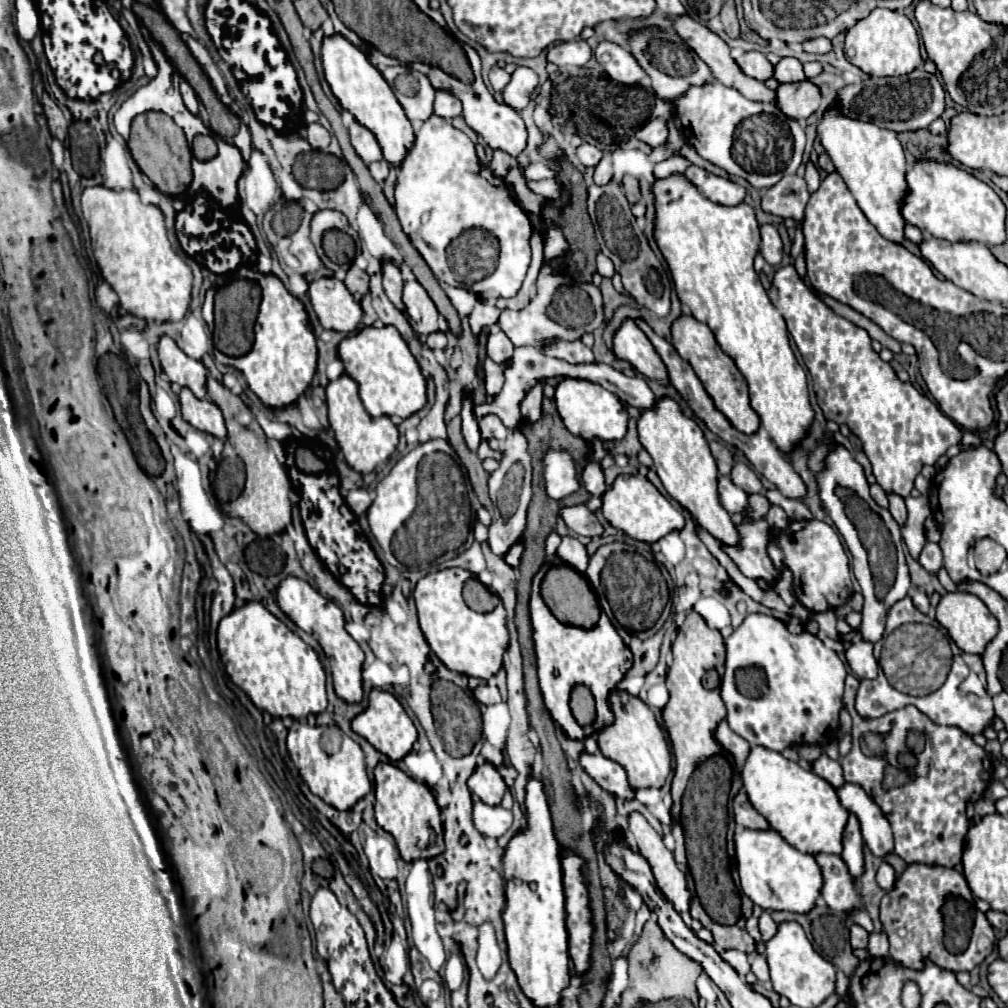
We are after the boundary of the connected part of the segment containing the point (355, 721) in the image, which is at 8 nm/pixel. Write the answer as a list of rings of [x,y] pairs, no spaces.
[[[376,688],[368,696],[366,710],[352,718],[352,730],[356,734],[360,734],[362,738],[366,738],[378,752],[386,754],[392,762],[402,760],[414,748],[416,738],[418,738],[414,722],[408,718],[408,714],[404,712],[404,708],[396,700],[396,696],[392,696],[388,692],[382,692],[382,690],[376,690]]]

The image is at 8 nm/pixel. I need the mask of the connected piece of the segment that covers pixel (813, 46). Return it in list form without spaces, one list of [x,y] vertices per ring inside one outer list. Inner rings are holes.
[[[814,38],[814,40],[806,40],[804,42],[804,50],[812,52],[812,54],[826,54],[832,50],[832,42],[828,38]]]

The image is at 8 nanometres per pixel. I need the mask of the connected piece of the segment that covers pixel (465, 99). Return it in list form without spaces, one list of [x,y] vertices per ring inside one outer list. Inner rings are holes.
[[[468,45],[466,53],[469,64],[472,66],[472,70],[474,70],[474,78],[476,78],[476,82],[472,82],[472,84],[464,84],[458,78],[442,72],[440,68],[432,68],[428,64],[414,64],[414,68],[420,70],[422,74],[426,74],[428,80],[430,80],[430,84],[436,90],[446,90],[446,92],[454,94],[462,102],[466,124],[474,132],[478,132],[492,150],[500,148],[500,150],[508,152],[510,156],[518,156],[526,148],[526,126],[524,126],[524,120],[520,118],[520,114],[514,108],[510,108],[508,104],[500,104],[500,102],[494,100],[494,96],[488,92],[488,88],[482,82],[482,62],[480,62],[480,56],[476,54],[476,50],[472,46]]]

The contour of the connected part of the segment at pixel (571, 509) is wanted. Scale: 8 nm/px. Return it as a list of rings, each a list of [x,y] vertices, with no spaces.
[[[562,506],[558,510],[558,516],[566,522],[566,526],[570,530],[574,530],[580,536],[600,536],[604,532],[602,524],[598,522],[598,518],[586,508],[586,506]]]

